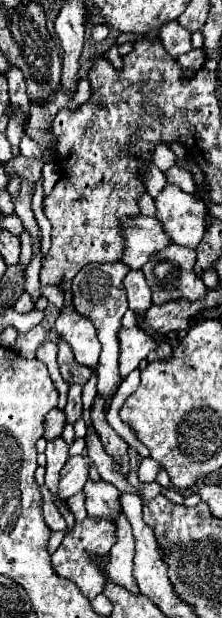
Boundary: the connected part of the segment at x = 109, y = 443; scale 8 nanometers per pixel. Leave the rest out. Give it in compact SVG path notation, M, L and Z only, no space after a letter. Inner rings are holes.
M96 395L92 411L90 411L91 422L99 434L106 453L119 461L122 465L122 474L127 477L130 469L128 444L109 426L103 409L104 399Z

